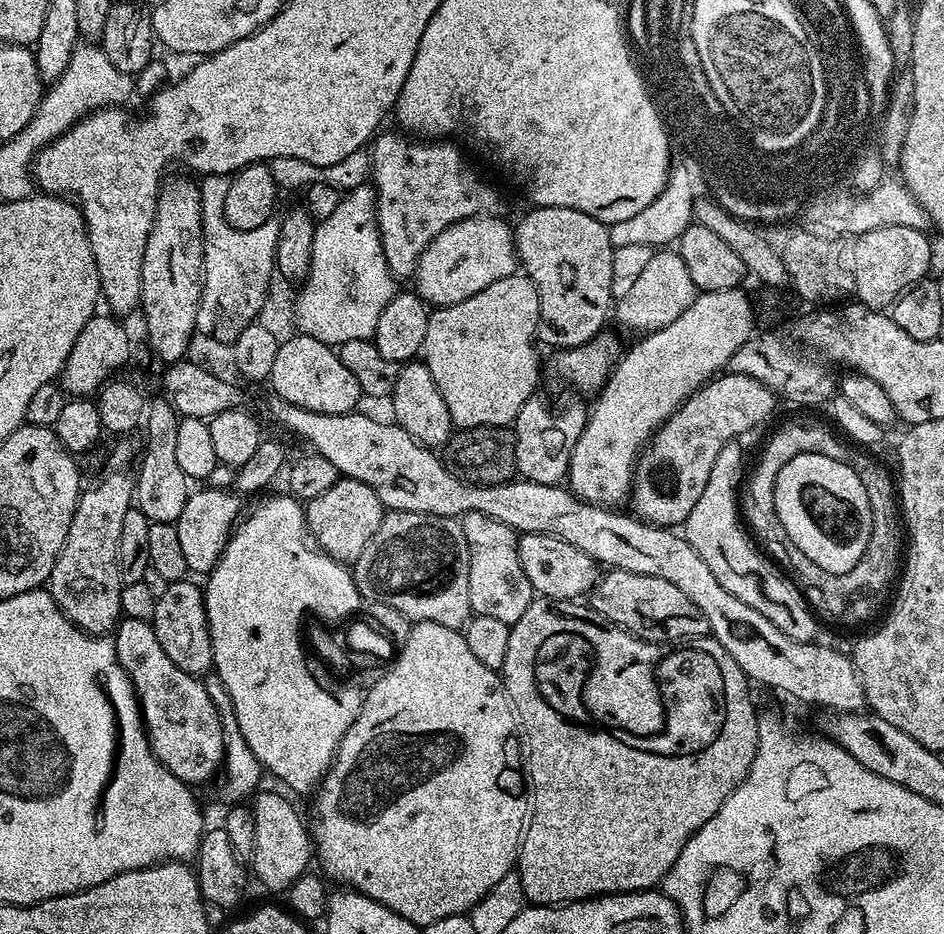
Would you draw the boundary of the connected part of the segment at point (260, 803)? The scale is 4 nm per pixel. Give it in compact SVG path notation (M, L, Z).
M257 791L250 807L256 819L254 828L254 854L250 868L256 871L260 884L272 892L287 893L288 888L302 873L309 871L314 860L314 844L310 839L310 828L300 817L300 812L287 800L283 791Z

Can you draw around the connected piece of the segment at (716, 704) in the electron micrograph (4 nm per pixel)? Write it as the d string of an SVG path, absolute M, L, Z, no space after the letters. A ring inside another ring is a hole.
M533 598L530 606L526 606L526 614L510 627L510 646L506 646L502 679L522 729L522 760L530 785L530 815L524 839L520 841L518 871L525 901L536 906L559 906L574 900L655 889L670 866L678 862L682 846L686 846L692 835L718 814L726 798L730 798L733 790L744 781L756 757L760 731L756 725L758 708L752 705L752 696L748 693L750 681L738 662L734 662L711 635L696 636L683 642L641 640L620 625L609 624L587 603Z

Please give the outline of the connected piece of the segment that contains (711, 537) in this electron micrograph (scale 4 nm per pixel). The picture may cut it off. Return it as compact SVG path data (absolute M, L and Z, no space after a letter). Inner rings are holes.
M733 442L722 446L722 450L718 450L718 458L714 458L714 466L710 470L710 478L706 478L706 486L702 489L702 495L698 497L698 502L694 502L694 510L690 510L690 514L684 520L682 535L690 542L690 546L694 546L694 550L698 550L698 558L702 558L706 566L710 566L714 578L718 578L718 582L722 582L722 586L725 590L730 590L734 598L746 602L746 606L754 606L758 614L766 614L766 618L770 618L770 622L774 622L774 626L778 626L782 634L803 644L815 641L818 620L812 609L808 607L803 592L757 547L749 529L742 523L742 504L738 496L736 500L736 491L742 488L740 475L744 472L744 452L738 445L739 443Z

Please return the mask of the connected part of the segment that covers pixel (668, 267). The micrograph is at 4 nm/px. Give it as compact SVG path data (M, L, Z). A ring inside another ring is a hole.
M662 248L654 253L641 268L624 296L615 303L614 318L630 330L651 332L672 324L682 316L698 295L690 270L687 269L679 251Z

